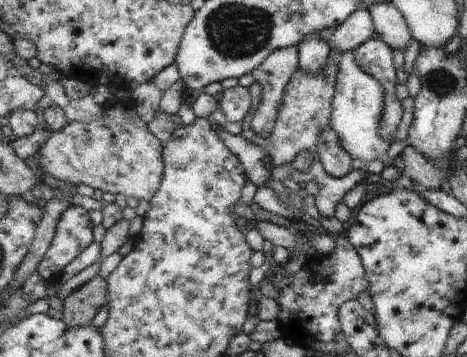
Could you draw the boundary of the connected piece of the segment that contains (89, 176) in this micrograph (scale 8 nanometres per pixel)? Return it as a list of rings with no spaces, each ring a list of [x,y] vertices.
[[[131,102],[113,103],[106,117],[94,123],[64,126],[40,148],[38,164],[46,173],[70,185],[88,185],[104,193],[123,195],[148,202],[159,192],[166,169],[164,145],[142,121]]]

